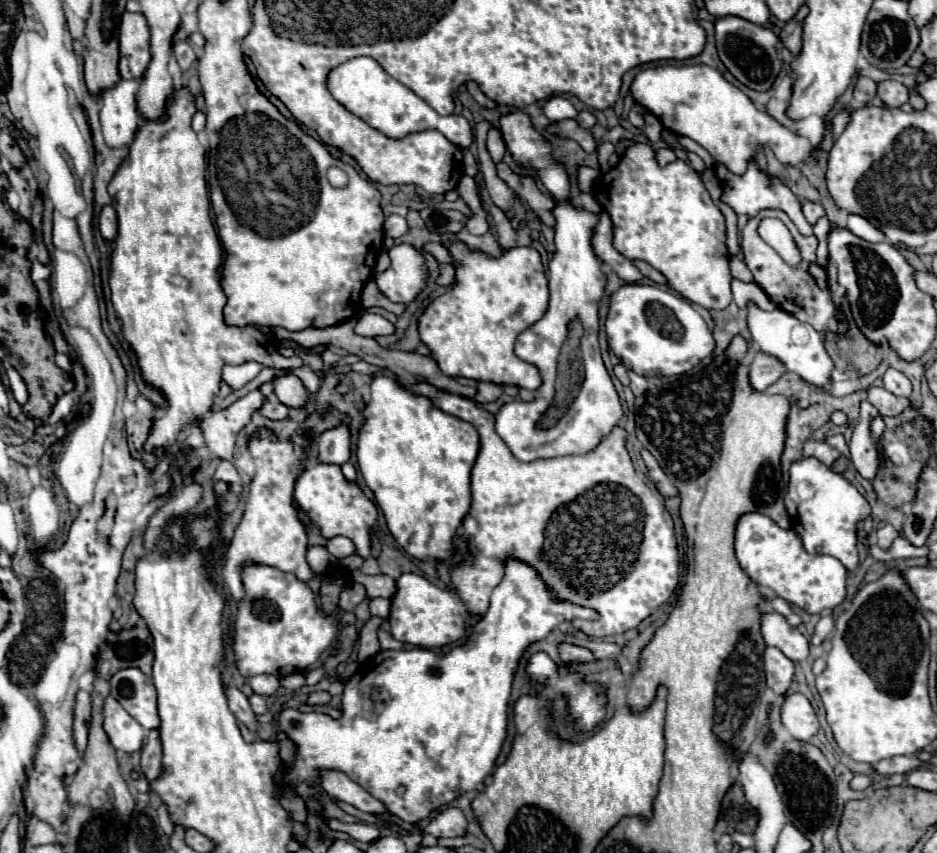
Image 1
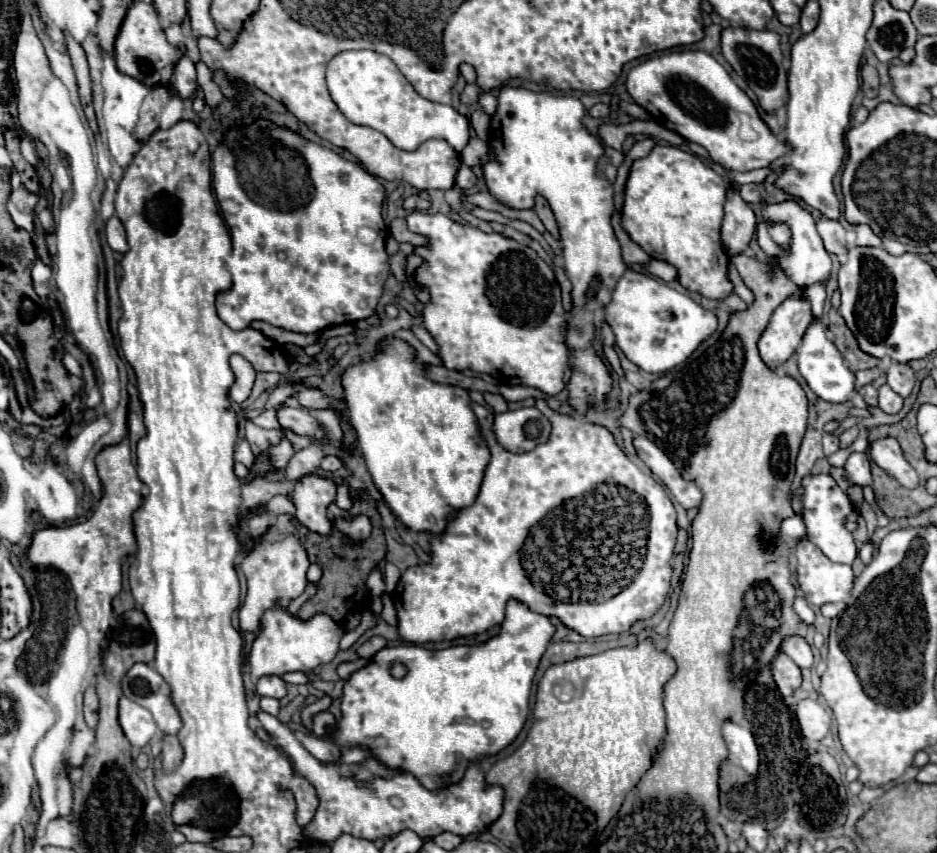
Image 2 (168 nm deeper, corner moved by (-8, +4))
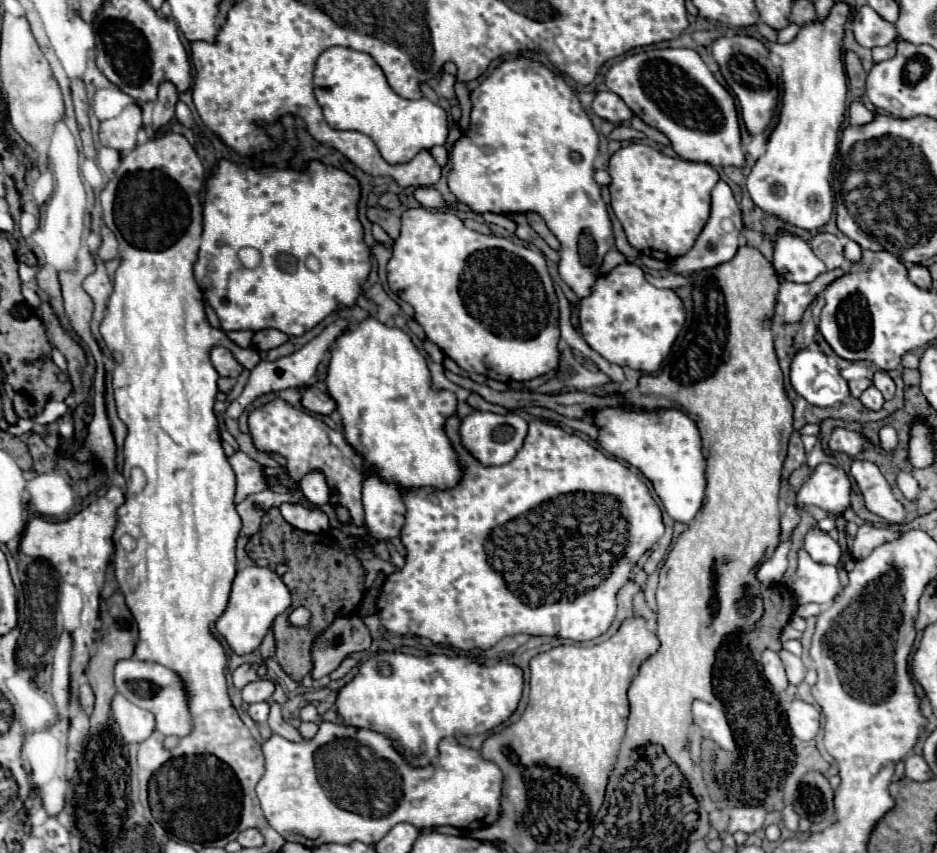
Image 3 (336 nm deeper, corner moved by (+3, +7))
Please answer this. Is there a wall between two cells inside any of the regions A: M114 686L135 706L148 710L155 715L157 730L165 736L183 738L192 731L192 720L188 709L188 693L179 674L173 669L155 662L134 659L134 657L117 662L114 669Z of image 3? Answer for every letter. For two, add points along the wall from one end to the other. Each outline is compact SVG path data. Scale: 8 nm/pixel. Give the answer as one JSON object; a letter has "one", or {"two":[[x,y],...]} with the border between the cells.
{"A":"one"}

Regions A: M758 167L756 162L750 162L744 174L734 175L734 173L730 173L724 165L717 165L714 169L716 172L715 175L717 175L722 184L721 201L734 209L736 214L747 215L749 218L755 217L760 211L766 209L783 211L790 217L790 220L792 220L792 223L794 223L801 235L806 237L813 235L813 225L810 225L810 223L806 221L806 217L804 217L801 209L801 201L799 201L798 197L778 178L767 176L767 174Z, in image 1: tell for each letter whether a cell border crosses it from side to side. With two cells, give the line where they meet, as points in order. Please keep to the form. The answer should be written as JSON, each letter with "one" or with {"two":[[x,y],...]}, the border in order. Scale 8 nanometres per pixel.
{"A":"one"}

